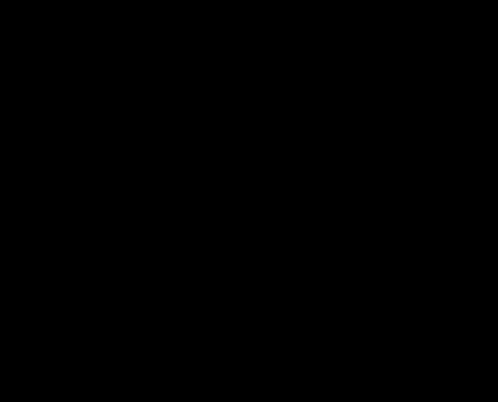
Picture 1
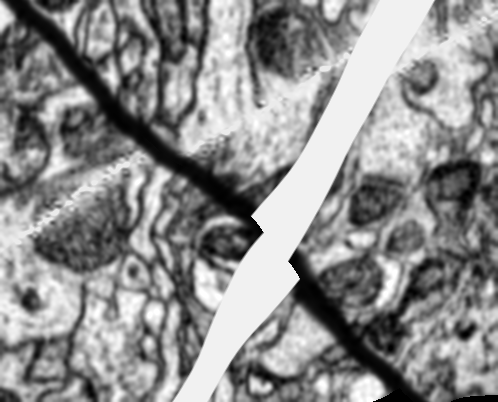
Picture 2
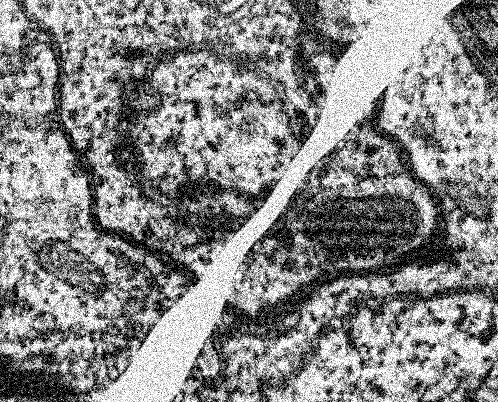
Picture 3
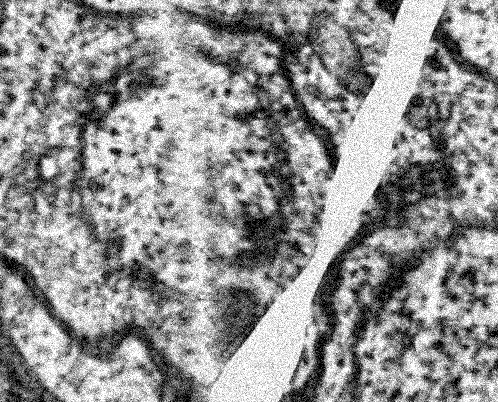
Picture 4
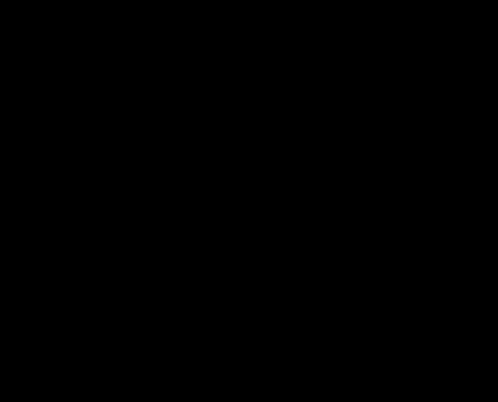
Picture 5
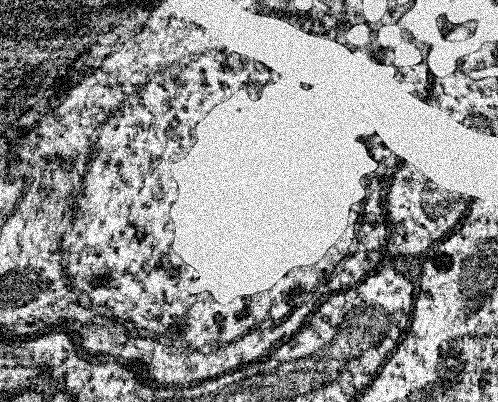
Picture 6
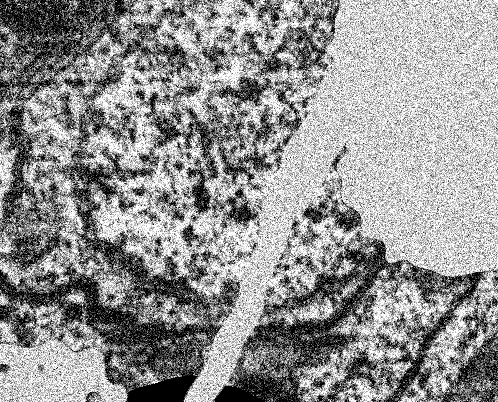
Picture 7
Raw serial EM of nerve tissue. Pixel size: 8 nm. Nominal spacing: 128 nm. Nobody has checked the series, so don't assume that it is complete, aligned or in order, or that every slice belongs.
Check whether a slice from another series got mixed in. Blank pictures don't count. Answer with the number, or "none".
2

